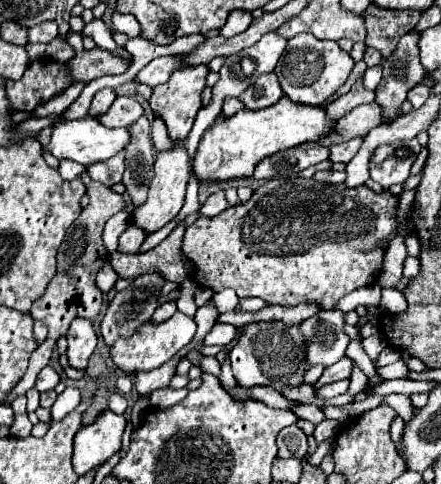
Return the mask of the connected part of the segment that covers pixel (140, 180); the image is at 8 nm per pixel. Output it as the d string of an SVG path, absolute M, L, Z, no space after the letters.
M141 117L139 121L135 121L135 125L129 127L129 133L131 133L131 141L125 149L127 169L123 173L123 183L127 187L127 195L137 207L147 199L147 189L153 169L151 121L147 117Z

